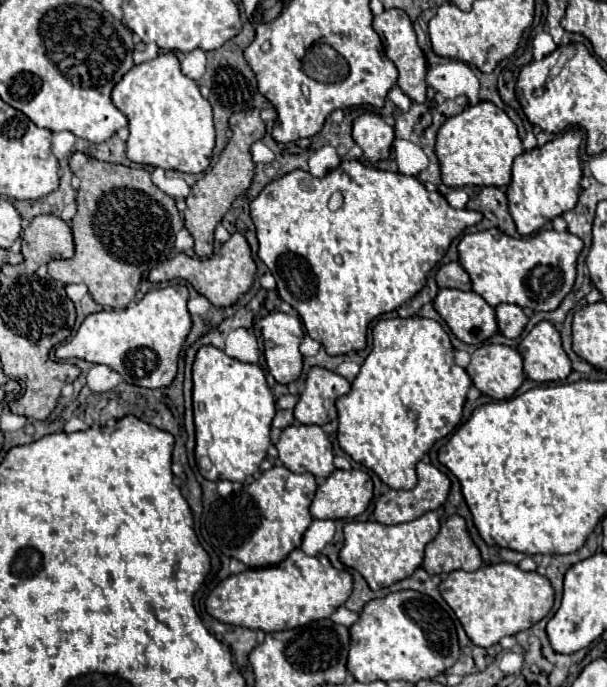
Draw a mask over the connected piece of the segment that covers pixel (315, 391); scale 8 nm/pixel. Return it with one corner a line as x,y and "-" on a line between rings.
314,366
308,372
306,388
294,408
294,418
300,424
328,424
338,418
336,400
350,392
352,384
326,368

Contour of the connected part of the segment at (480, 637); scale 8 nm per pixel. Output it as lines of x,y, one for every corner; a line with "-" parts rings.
510,562
488,564
474,572
450,572
440,584
440,592
464,626
468,638
482,648
498,644
504,636
528,630
546,618
554,606
554,588
550,580
538,572
524,572

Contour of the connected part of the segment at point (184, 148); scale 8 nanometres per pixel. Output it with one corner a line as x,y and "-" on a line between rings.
164,52
150,62
144,62
144,64
130,68
124,74
124,78
114,86
112,102
120,112
124,112
128,116
130,138
126,142
126,146
128,146
126,154
132,162
156,166
156,168
164,168
164,170
192,172
192,174
204,172
210,166
212,150
214,150
214,144
216,144
214,122
212,122
212,106
200,94
198,84
182,74
180,62
174,56
174,52

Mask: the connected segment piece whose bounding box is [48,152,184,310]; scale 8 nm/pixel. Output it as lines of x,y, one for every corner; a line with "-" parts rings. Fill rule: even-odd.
82,152
72,154
70,168
80,178
78,212
70,224
76,254
70,260
48,262
48,274
62,284
86,284
92,298
102,306
126,308
142,274
162,258
172,256
174,238
184,222
174,200
154,186
146,168
100,162

